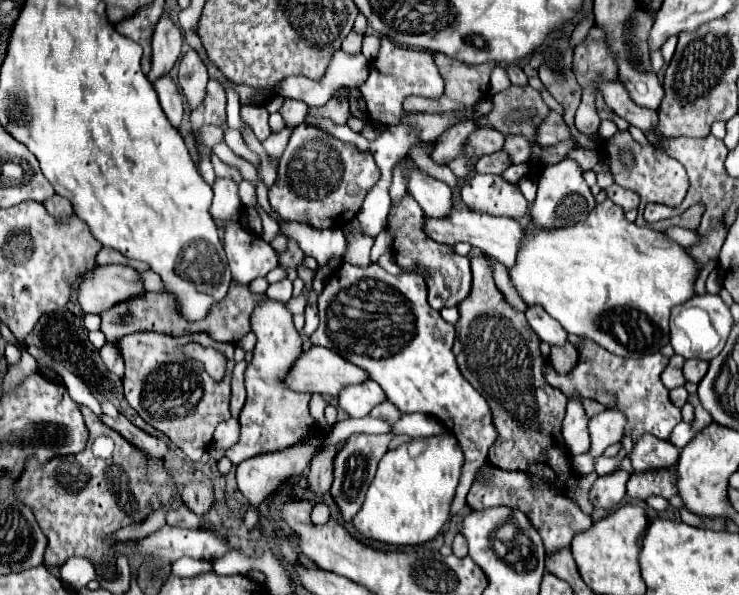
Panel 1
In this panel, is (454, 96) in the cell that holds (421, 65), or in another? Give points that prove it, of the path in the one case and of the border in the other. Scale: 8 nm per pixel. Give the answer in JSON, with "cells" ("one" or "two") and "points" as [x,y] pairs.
{"cells":"two","points":[[407,114],[403,108],[403,102],[409,96],[432,99],[442,97],[445,92],[445,81],[433,58],[434,53]]}

